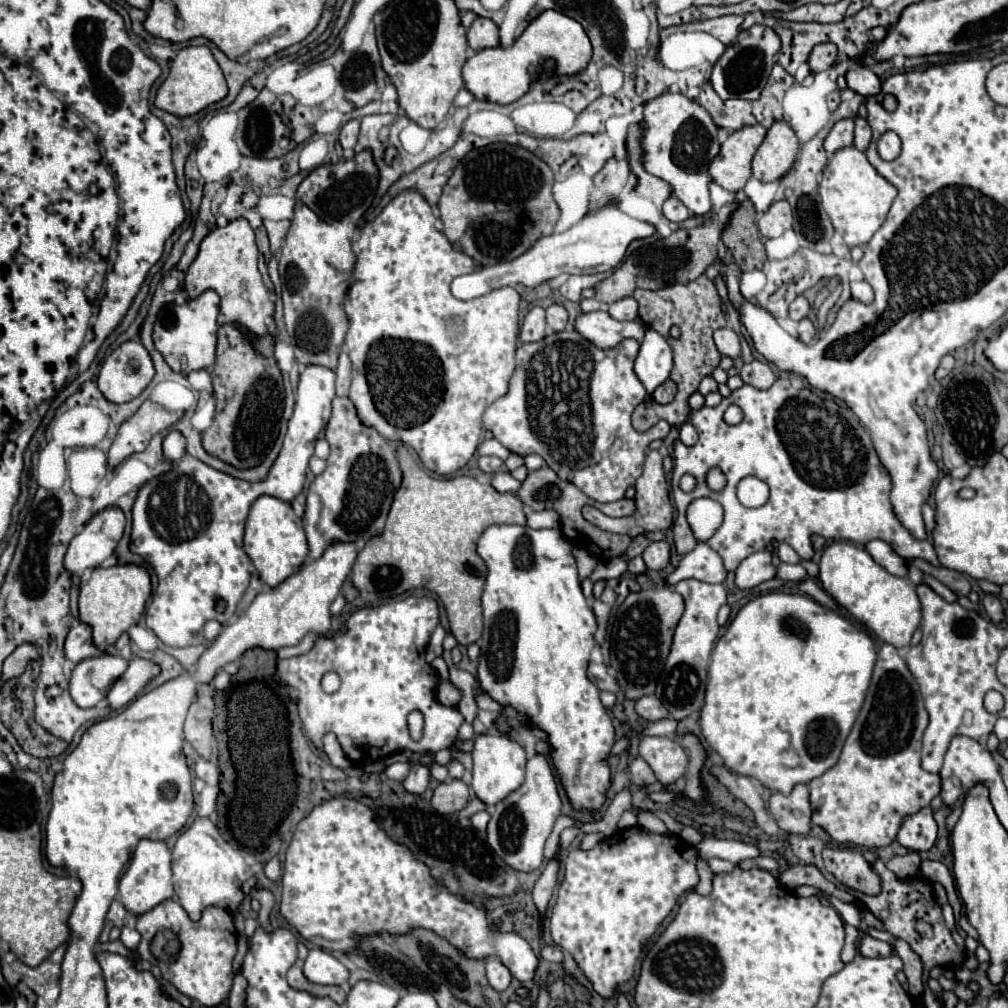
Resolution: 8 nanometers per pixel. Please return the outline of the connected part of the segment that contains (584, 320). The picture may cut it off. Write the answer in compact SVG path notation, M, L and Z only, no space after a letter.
M603 310L581 314L577 318L575 330L601 350L613 348L625 338L633 338L633 340L641 342L643 334L645 334L645 328L641 322L619 322Z

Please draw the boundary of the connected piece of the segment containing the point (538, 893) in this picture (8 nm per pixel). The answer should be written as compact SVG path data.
M553 858L547 862L541 878L537 880L535 888L533 888L533 902L539 910L539 916L541 916L541 922L545 920L545 912L547 912L547 906L551 902L551 896L553 896L553 890L555 890L555 884L557 884L557 872L559 872L559 862Z

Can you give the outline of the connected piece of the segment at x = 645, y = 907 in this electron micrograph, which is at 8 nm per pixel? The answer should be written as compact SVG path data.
M637 826L625 828L625 830L617 830L615 834L607 836L601 844L597 844L589 852L583 852L579 848L569 850L569 854L565 858L565 874L563 874L563 882L561 882L561 888L559 888L559 894L557 894L557 904L553 906L553 912L551 912L551 918L549 918L551 936L553 936L555 944L559 944L563 950L567 950L575 958L575 962L583 970L585 978L593 984L593 990L599 996L603 996L603 998L613 998L617 994L617 988L623 986L625 982L629 982L633 978L633 974L635 974L635 960L639 958L645 942L655 934L657 926L671 914L671 910L677 904L677 900L685 892L693 890L697 886L697 882L699 882L699 876L697 876L697 848L695 846L687 844L685 840L681 840L675 834L653 834L653 832L649 832L645 828L637 828Z

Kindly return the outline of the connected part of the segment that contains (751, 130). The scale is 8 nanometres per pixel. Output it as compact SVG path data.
M761 124L745 126L733 132L723 144L719 156L713 160L709 174L715 184L729 192L739 192L751 178L751 160L765 138Z

